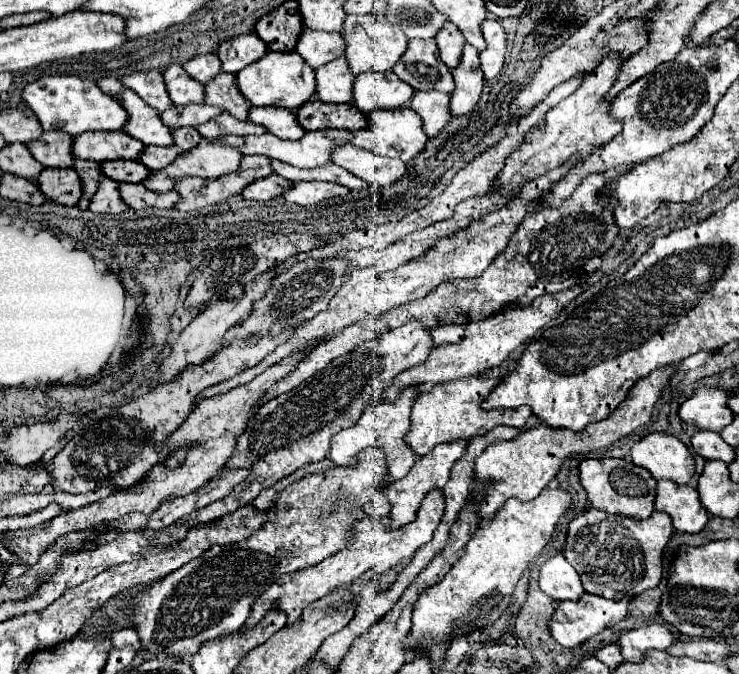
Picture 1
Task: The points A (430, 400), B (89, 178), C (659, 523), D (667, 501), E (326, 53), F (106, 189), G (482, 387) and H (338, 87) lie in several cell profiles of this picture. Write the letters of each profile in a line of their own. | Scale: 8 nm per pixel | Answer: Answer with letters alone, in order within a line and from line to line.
A G
B
C
D
E
F
H

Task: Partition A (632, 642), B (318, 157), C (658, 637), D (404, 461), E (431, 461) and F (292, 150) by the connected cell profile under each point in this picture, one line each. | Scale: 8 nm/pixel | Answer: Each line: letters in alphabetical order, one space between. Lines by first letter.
A C
B F
D
E

